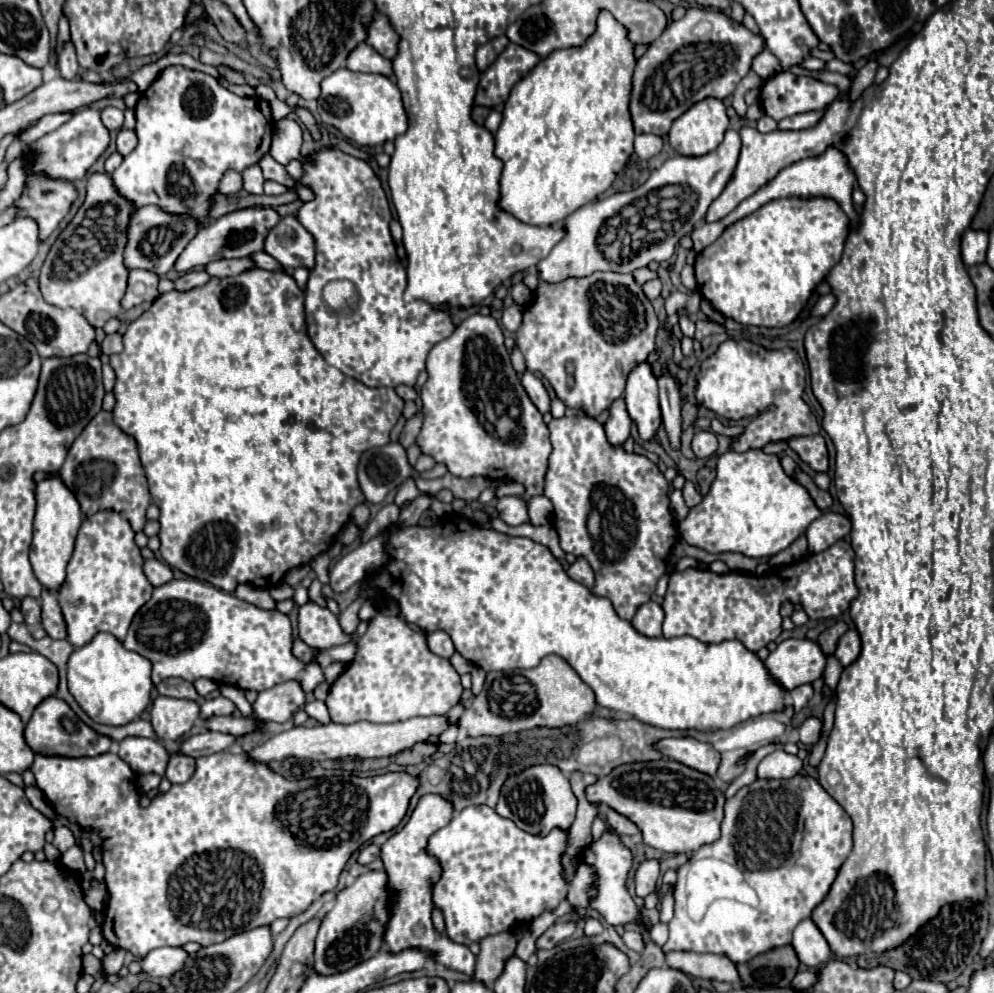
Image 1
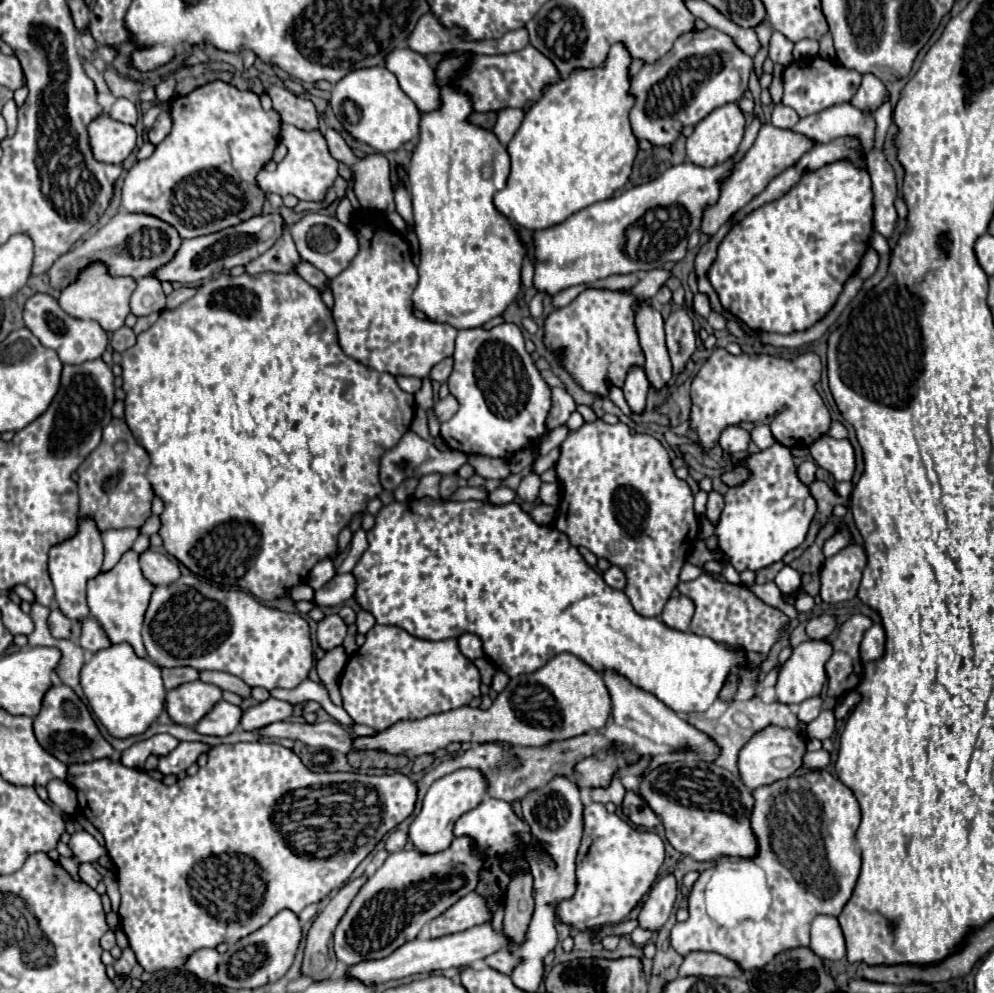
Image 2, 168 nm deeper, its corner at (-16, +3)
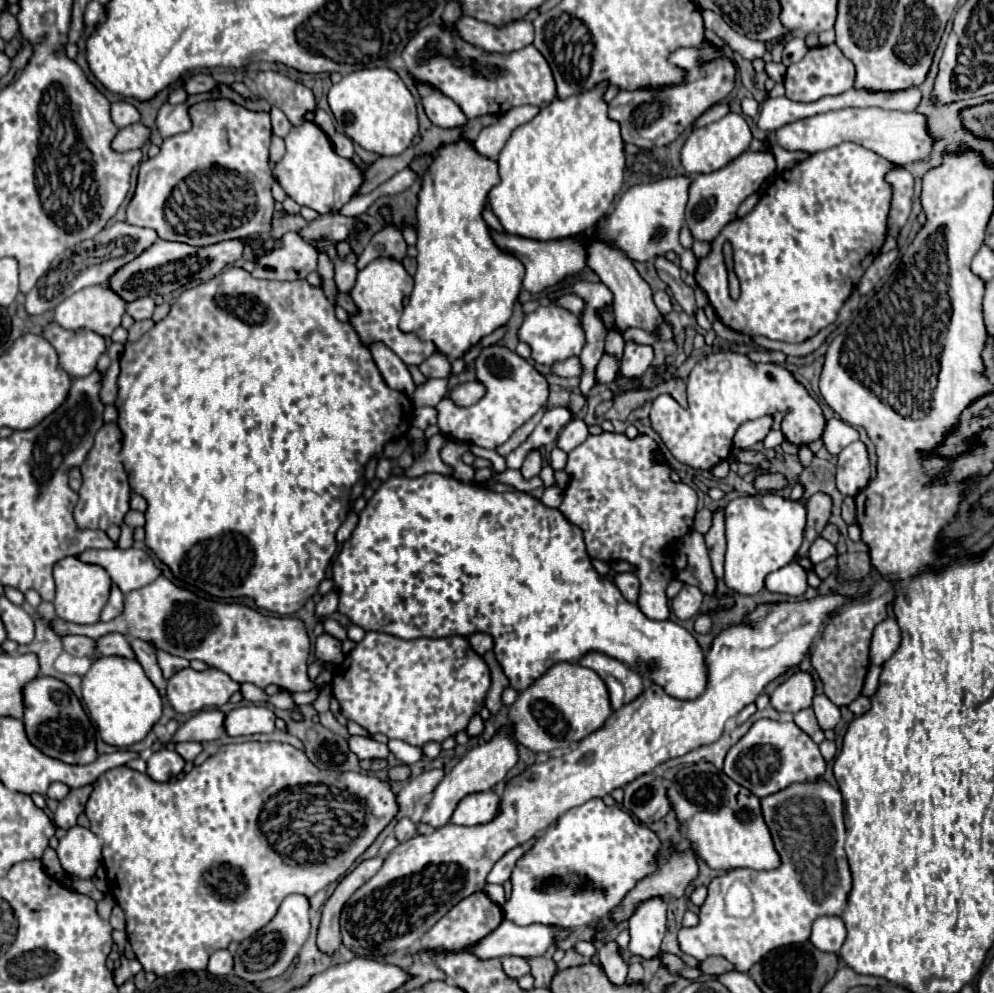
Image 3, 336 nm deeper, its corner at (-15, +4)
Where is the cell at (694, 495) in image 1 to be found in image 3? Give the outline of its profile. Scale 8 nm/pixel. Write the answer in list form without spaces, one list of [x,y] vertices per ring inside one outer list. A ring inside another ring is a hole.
[[[723,510],[715,512],[713,526],[705,534],[705,542],[707,542],[707,548],[709,548],[713,574],[717,578],[723,578],[723,556],[725,556],[725,518],[723,518]]]

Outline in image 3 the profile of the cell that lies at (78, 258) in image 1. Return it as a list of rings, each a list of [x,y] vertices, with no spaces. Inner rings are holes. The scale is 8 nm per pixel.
[[[105,284],[75,292],[55,308],[55,322],[67,330],[87,328],[109,338],[121,324],[125,302],[115,298]]]

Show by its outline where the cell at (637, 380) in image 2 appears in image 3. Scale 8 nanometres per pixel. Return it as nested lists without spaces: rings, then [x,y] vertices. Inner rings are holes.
[[[625,340],[625,350],[623,350],[623,366],[621,366],[621,374],[625,378],[635,378],[641,376],[653,360],[653,348],[645,346],[645,344],[637,344],[631,340]]]

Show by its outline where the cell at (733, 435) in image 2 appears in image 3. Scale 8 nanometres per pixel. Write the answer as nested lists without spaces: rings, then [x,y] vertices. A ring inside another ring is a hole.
[[[763,416],[763,418],[751,420],[751,422],[745,422],[743,426],[739,426],[739,430],[733,438],[735,448],[751,448],[753,444],[765,440],[765,436],[771,430],[771,424],[773,424],[773,416]]]

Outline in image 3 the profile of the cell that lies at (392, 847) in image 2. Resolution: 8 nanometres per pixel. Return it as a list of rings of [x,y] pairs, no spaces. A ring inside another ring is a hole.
[[[401,818],[395,826],[395,836],[399,842],[405,842],[417,834],[417,826],[409,818]]]

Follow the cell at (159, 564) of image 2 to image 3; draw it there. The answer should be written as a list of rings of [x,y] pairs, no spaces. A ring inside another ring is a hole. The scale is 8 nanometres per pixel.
[[[111,548],[111,550],[85,550],[77,554],[85,564],[97,564],[107,570],[111,580],[119,586],[123,594],[129,594],[137,588],[151,584],[161,572],[153,564],[151,556],[145,550],[135,548]]]

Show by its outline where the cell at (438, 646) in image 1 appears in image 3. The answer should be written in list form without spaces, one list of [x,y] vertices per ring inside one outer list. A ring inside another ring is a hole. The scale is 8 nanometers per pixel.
[[[477,632],[477,634],[469,636],[469,642],[471,642],[473,650],[475,650],[479,656],[483,656],[483,654],[485,654],[485,652],[489,652],[489,650],[493,650],[493,638],[491,638],[489,634]]]

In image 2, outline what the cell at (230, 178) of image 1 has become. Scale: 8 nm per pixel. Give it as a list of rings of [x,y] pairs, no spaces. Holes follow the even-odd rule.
[[[282,125],[282,133],[280,133],[280,141],[288,147],[288,155],[284,157],[282,163],[278,163],[276,171],[266,171],[262,169],[256,175],[256,183],[258,187],[270,195],[270,193],[278,193],[278,195],[296,195],[298,199],[304,201],[320,201],[326,193],[326,189],[334,183],[334,179],[338,177],[338,161],[332,159],[332,155],[328,153],[326,147],[326,139],[322,137],[320,131],[300,131],[292,125]]]

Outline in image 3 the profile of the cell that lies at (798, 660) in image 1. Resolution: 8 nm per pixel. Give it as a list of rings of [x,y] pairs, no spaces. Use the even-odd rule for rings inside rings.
[[[795,672],[783,684],[779,684],[771,694],[771,706],[777,712],[799,712],[811,706],[815,696],[815,682],[807,672]]]

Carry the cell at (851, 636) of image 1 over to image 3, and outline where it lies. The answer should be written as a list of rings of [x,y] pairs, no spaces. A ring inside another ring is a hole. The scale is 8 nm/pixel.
[[[895,618],[883,620],[875,632],[873,632],[873,642],[871,642],[871,664],[885,664],[895,650],[901,644],[901,630]]]

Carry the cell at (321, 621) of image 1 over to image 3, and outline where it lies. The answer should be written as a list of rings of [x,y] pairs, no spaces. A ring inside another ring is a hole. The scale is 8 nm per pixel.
[[[323,634],[317,638],[315,642],[315,656],[319,660],[327,660],[327,662],[341,662],[343,660],[343,652],[341,652],[341,642],[329,634]]]

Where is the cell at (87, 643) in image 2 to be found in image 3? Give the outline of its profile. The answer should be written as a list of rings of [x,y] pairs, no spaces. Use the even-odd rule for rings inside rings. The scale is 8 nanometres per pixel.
[[[107,634],[97,640],[97,654],[99,656],[123,656],[123,658],[135,658],[135,652],[129,644],[129,640],[123,634]]]

